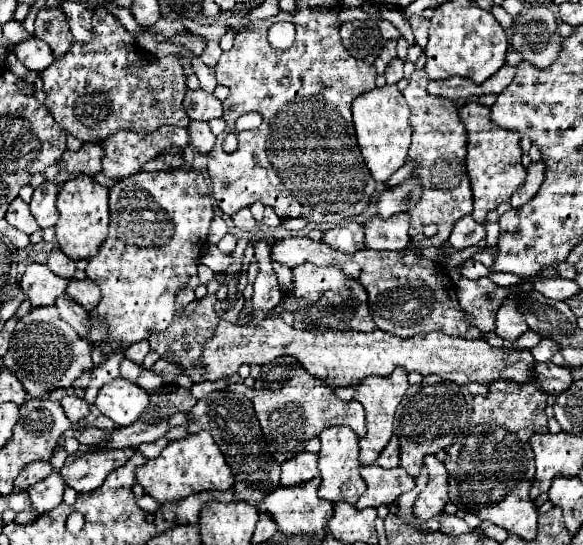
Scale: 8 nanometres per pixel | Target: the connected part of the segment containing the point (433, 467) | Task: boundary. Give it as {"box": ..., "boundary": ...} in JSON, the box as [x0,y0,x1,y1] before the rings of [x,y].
{"box":[413,455,449,521],"boundary":[[[427,455],[423,459],[423,463],[427,465],[427,471],[429,471],[429,483],[417,497],[413,511],[415,511],[415,515],[419,515],[421,519],[427,521],[427,519],[437,517],[449,501],[449,497],[447,497],[449,475],[447,475],[445,465],[435,455]]]}

